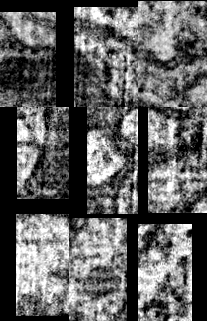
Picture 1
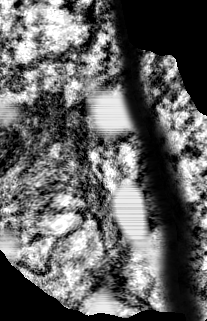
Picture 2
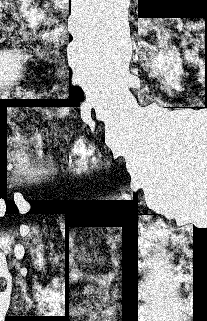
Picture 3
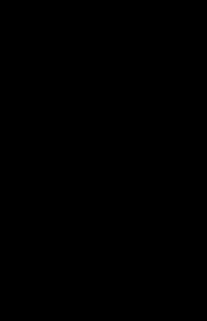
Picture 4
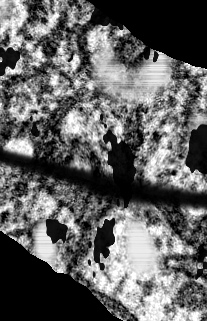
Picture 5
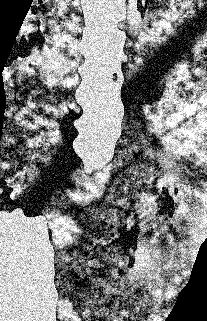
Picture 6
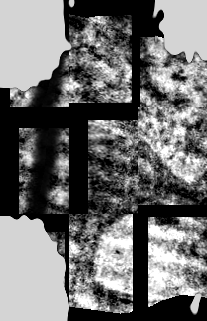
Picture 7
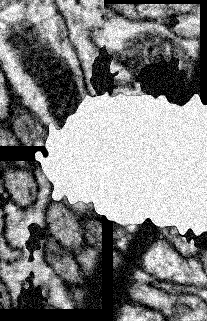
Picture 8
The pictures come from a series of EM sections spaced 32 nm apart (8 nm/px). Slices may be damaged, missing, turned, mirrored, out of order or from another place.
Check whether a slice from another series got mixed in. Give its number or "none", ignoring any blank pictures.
8

